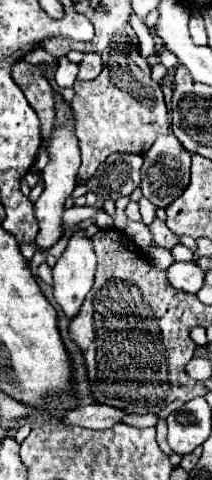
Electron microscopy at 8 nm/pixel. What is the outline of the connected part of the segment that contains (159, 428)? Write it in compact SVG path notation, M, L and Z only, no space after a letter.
M158 421L158 425L156 425L156 437L158 437L160 449L162 449L164 453L172 453L170 445L168 445L168 441L166 441L166 421Z

